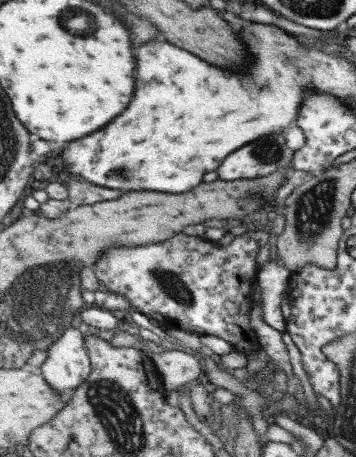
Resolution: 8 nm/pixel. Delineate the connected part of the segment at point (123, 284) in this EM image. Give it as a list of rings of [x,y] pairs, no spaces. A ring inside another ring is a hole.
[[[178,233],[175,237],[169,238],[164,242],[148,243],[133,247],[110,247],[106,249],[105,253],[95,262],[93,268],[104,289],[110,290],[112,293],[118,295],[123,295],[136,310],[148,317],[151,322],[161,326],[164,330],[170,328],[190,332],[198,336],[213,335],[227,341],[232,345],[232,350],[240,352],[246,357],[245,353],[248,352],[248,350],[260,349],[258,336],[256,336],[256,332],[252,330],[248,318],[250,312],[252,312],[252,308],[256,304],[253,300],[252,288],[254,288],[254,284],[257,284],[259,275],[258,262],[256,262],[258,252],[260,252],[260,244],[250,238],[250,236],[245,235],[245,233],[236,236],[234,240],[225,247],[221,247],[217,242],[206,240],[205,237],[188,236],[184,233]]]

